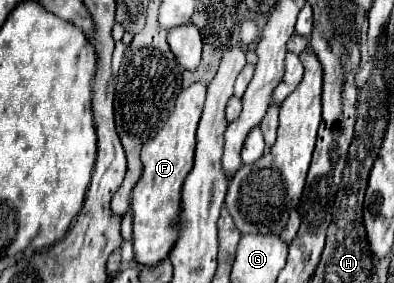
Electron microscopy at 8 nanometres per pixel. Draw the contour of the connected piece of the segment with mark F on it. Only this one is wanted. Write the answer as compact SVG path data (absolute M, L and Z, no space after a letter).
M197 81L191 87L183 89L177 95L175 101L175 109L171 111L167 123L163 125L163 129L155 135L155 139L149 139L143 149L141 149L141 163L143 163L143 175L137 181L137 185L133 187L133 195L131 195L131 211L133 211L133 247L135 247L135 261L139 265L147 265L153 267L157 265L161 259L165 259L175 243L175 237L179 235L179 223L181 223L181 187L185 181L185 175L191 171L193 167L193 159L195 159L195 129L201 117L201 109L203 109L203 101L205 101L205 91L207 91L207 83Z

